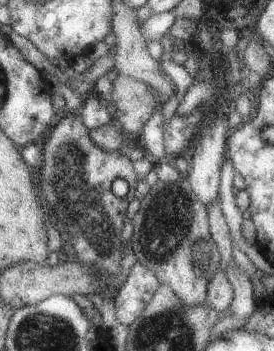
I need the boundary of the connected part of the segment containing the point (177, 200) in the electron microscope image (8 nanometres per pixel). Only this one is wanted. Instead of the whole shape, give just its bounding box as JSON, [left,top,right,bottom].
[127,177,221,306]

